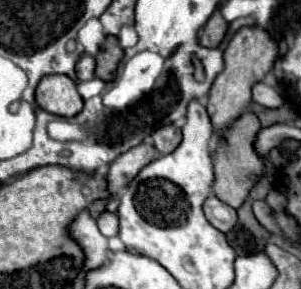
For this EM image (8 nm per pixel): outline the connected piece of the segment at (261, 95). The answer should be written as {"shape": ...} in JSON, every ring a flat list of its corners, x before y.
{"shape":[[256,82,252,88,252,102,260,104,260,106,268,106,268,108,280,108,284,104,284,98,276,88,272,88,264,82]]}

